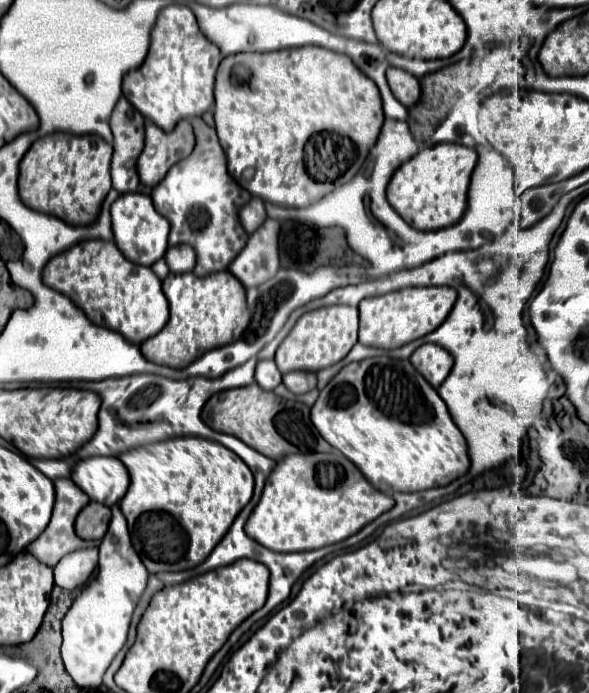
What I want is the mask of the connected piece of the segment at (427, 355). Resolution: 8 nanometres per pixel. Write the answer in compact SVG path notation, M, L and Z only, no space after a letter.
M423 344L423 346L419 346L413 352L411 362L417 368L417 372L421 372L423 378L433 388L441 386L441 382L449 376L451 366L453 366L451 354L445 348L437 346L437 344Z

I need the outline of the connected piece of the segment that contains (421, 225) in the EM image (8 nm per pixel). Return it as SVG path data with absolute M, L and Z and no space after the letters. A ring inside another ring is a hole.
M435 144L419 150L391 178L387 200L395 212L417 230L441 230L461 220L467 202L471 172L477 164L477 152L461 144Z

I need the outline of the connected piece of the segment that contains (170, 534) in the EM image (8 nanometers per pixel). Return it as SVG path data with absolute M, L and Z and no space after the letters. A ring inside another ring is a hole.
M175 438L129 450L119 458L127 466L131 476L129 490L119 506L129 522L133 548L137 550L139 558L151 574L179 572L201 564L221 542L237 514L253 496L253 474L247 464L229 448L207 438Z

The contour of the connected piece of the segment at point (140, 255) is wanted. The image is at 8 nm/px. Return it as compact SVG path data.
M121 194L111 206L111 220L113 220L113 234L117 248L135 264L153 266L159 258L163 258L167 250L167 234L169 222L153 208L151 196L147 194Z

